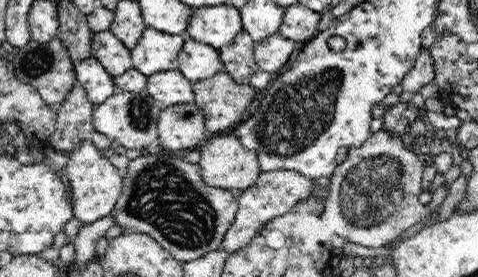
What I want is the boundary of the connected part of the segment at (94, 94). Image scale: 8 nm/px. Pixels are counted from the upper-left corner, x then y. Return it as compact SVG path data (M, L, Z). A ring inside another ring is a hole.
M93 56L74 62L78 85L85 89L91 103L101 104L106 98L117 92L114 77L107 73L98 58Z

